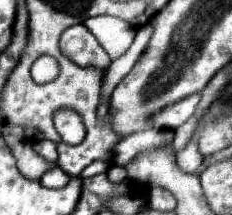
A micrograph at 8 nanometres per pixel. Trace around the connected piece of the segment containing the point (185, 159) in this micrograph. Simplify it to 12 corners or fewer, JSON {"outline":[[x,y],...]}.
{"outline":[[189,145],[177,155],[177,165],[185,173],[193,173],[201,155]]}

